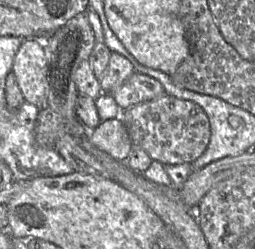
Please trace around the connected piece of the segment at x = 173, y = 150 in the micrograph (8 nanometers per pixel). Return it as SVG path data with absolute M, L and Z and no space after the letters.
M166 93L156 99L136 104L122 111L120 118L126 127L133 146L143 149L152 161L158 161L162 164L192 163L205 152L211 137L209 119L198 104L178 99Z

